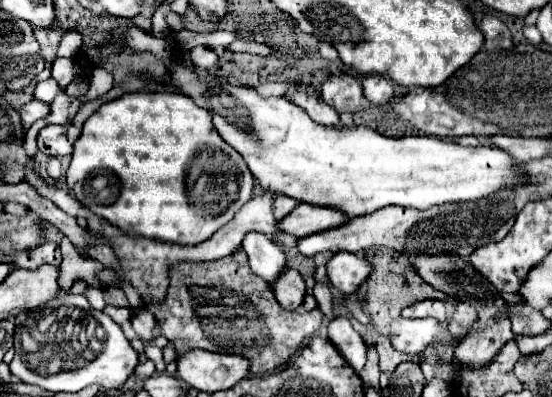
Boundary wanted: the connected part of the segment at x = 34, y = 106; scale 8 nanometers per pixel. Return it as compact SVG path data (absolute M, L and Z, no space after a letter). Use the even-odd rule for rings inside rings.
M32 99L30 103L22 105L22 107L18 109L18 113L20 113L22 131L26 133L26 131L32 127L32 123L34 123L36 119L42 119L42 117L44 117L44 113L48 113L48 109L46 109L46 105L44 105L42 101L38 101L38 99Z

